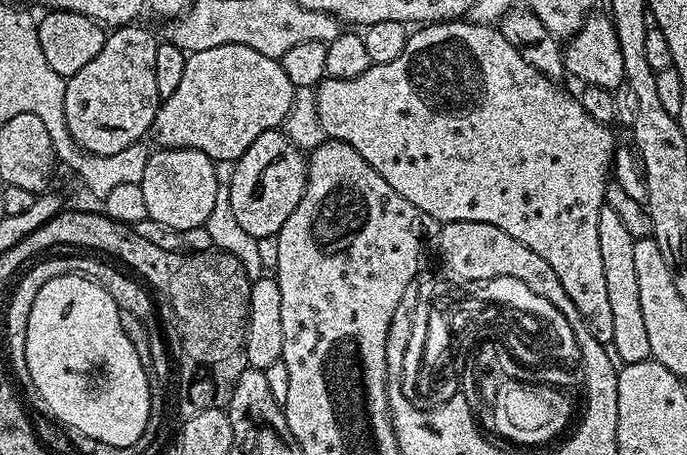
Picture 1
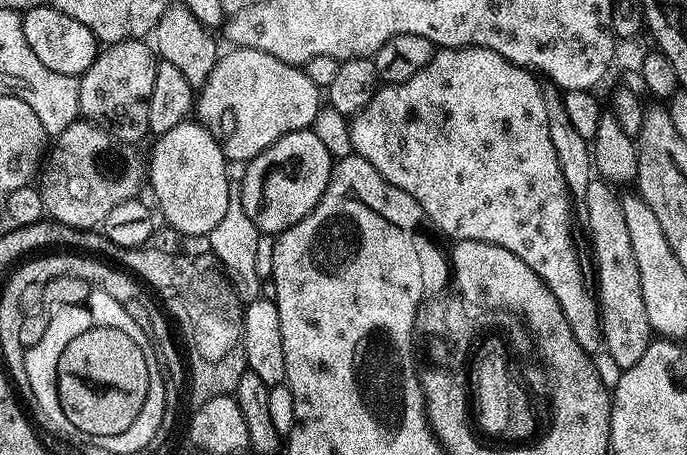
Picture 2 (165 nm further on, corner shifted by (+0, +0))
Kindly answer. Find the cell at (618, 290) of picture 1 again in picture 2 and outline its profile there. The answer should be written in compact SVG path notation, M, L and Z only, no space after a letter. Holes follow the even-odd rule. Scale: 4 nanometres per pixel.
M594 178L590 182L590 186L586 189L585 200L582 203L582 209L584 209L584 216L588 219L588 236L592 239L592 256L596 259L596 284L594 280L594 292L598 297L598 307L600 309L600 329L604 335L604 343L602 345L603 351L610 354L611 358L617 362L621 370L634 366L634 362L638 362L638 358L642 358L642 354L646 354L648 345L653 343L654 333L650 322L646 318L646 308L642 302L642 288L640 286L640 279L638 278L638 262L634 262L634 250L630 247L630 234L627 233L626 227L626 214L622 214L622 206L620 205L620 196L617 189L613 185L601 178Z

